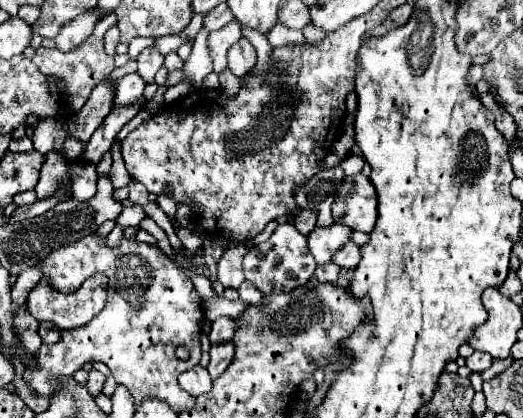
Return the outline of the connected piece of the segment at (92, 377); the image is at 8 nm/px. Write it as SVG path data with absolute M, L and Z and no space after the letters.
M90 370L90 372L88 372L86 388L88 388L88 392L90 392L92 396L96 396L96 394L100 394L104 382L106 382L106 376L104 376L102 372L98 372L98 370Z

